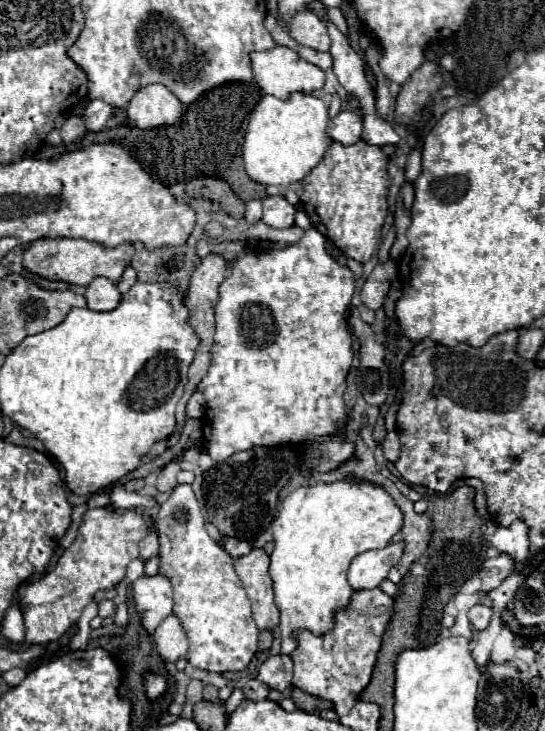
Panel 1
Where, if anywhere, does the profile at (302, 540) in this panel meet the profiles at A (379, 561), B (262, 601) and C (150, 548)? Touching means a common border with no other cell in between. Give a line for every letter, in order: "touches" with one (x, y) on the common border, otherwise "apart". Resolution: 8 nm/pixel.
A: touches (358, 555)
B: touches (273, 590)
C: apart

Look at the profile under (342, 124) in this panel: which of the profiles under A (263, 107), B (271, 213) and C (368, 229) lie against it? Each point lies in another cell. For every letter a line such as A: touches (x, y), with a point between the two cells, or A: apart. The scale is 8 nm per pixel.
A: touches (326, 131)
B: apart
C: touches (345, 144)

